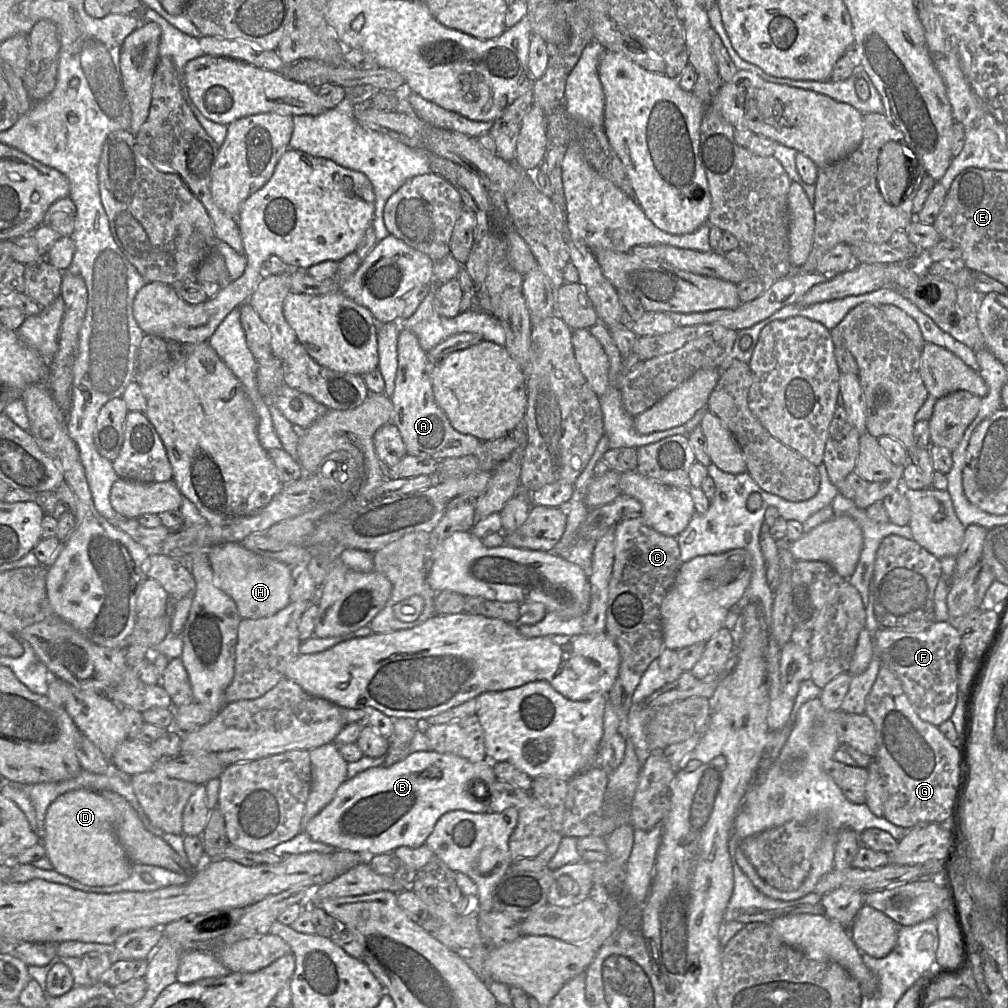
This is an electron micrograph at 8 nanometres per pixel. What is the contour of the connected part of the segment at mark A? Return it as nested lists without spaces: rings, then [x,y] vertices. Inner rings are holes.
[[[406,328],[399,331],[397,355],[395,387],[390,397],[393,404],[391,422],[399,429],[407,454],[413,456],[428,454],[438,461],[464,455],[482,457],[483,441],[455,430],[436,403],[432,389],[436,363],[433,363],[427,352],[421,348],[417,336]]]

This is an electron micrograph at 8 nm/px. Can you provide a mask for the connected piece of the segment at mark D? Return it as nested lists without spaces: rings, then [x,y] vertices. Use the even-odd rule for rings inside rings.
[[[71,790],[51,803],[42,844],[55,871],[85,885],[111,886],[131,874],[132,862],[115,831],[114,807],[98,791]]]

